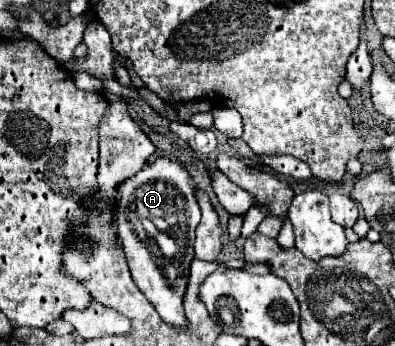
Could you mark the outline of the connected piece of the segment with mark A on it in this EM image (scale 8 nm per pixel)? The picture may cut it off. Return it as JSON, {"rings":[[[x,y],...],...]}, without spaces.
{"rings":[[[156,158],[154,162],[140,168],[134,176],[118,184],[118,206],[116,206],[116,228],[118,240],[124,248],[126,262],[136,286],[154,304],[156,312],[170,324],[186,324],[182,310],[182,294],[186,292],[190,262],[194,258],[194,230],[200,224],[200,206],[196,202],[196,190],[192,176],[178,162],[170,158]]]}

